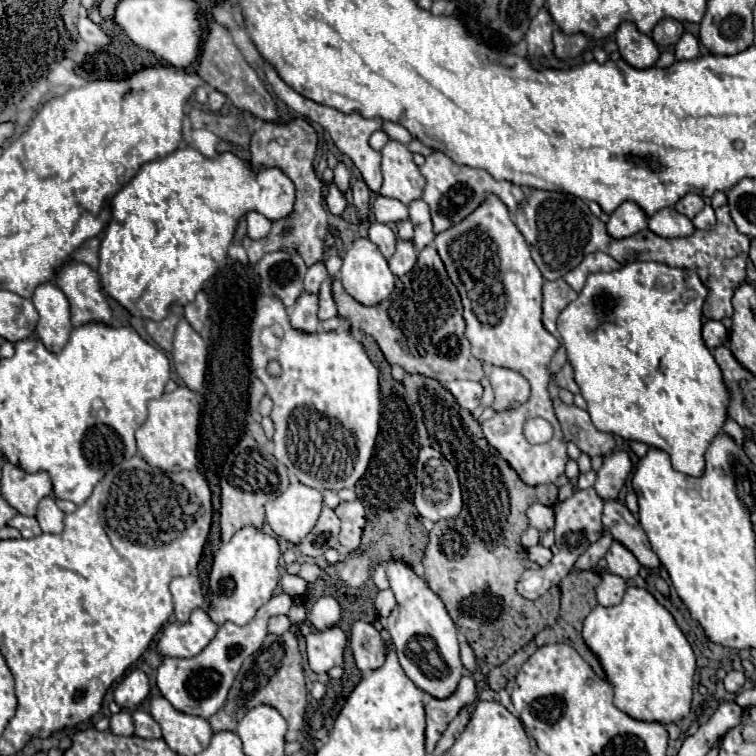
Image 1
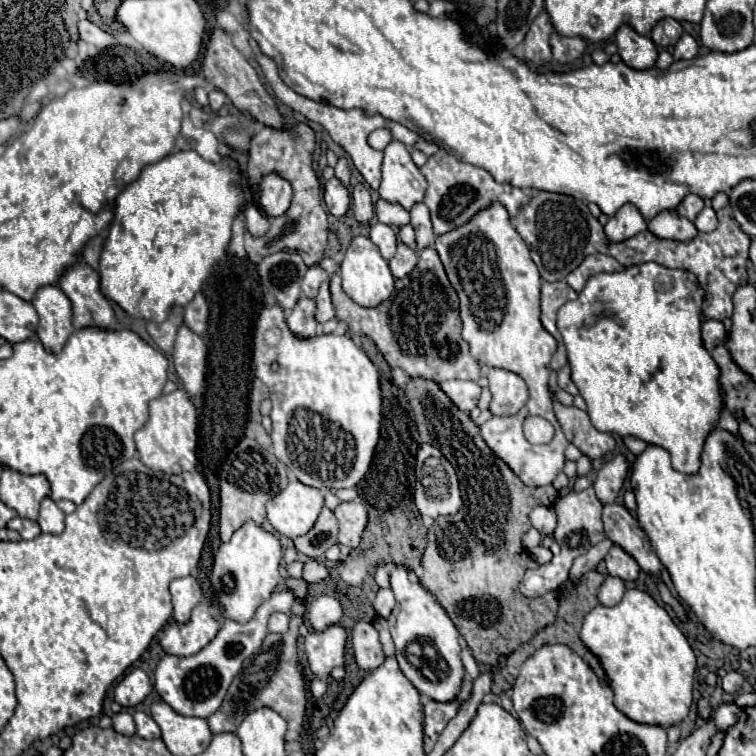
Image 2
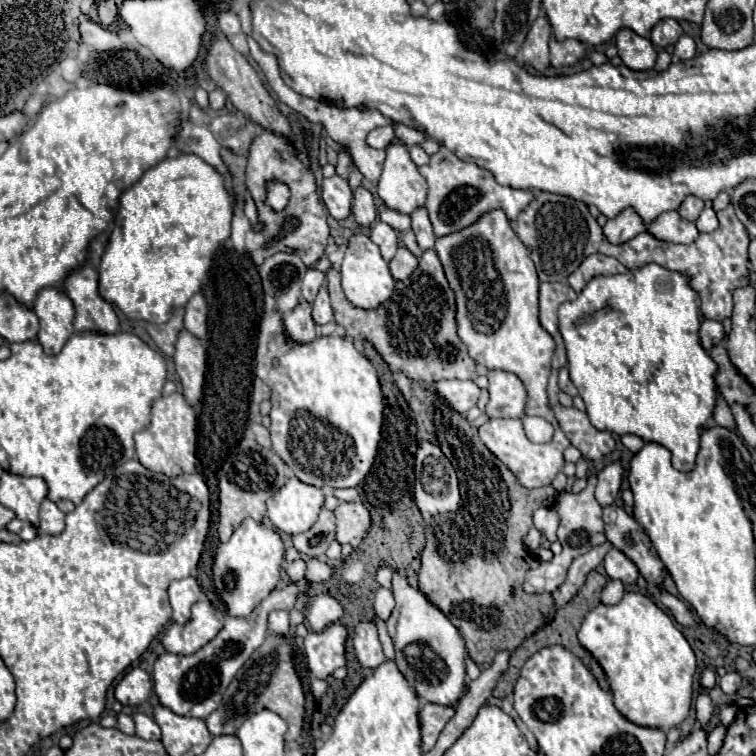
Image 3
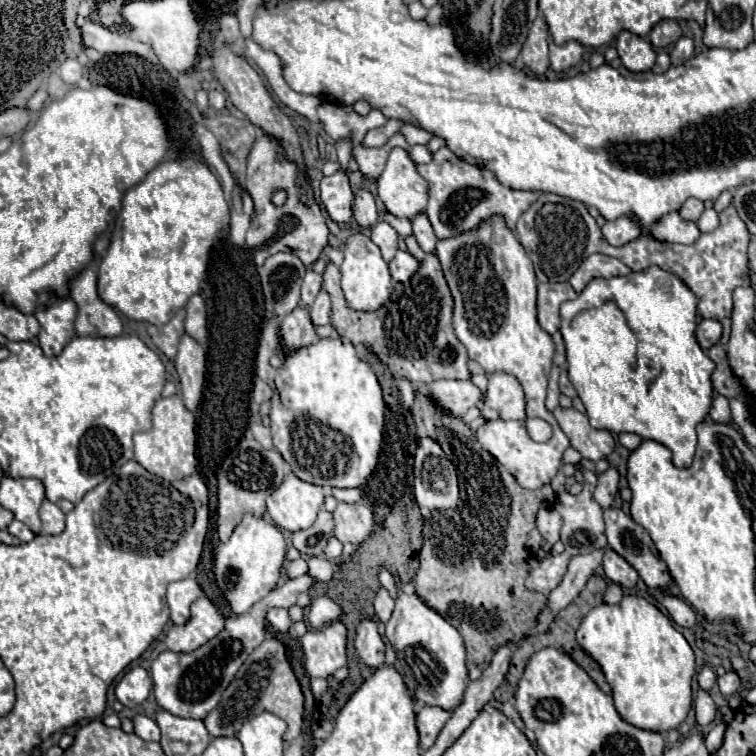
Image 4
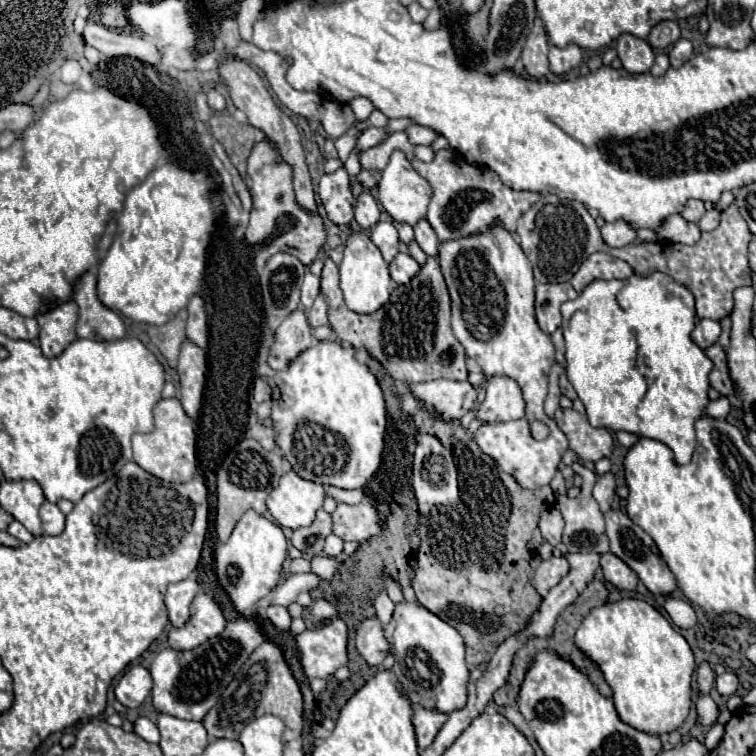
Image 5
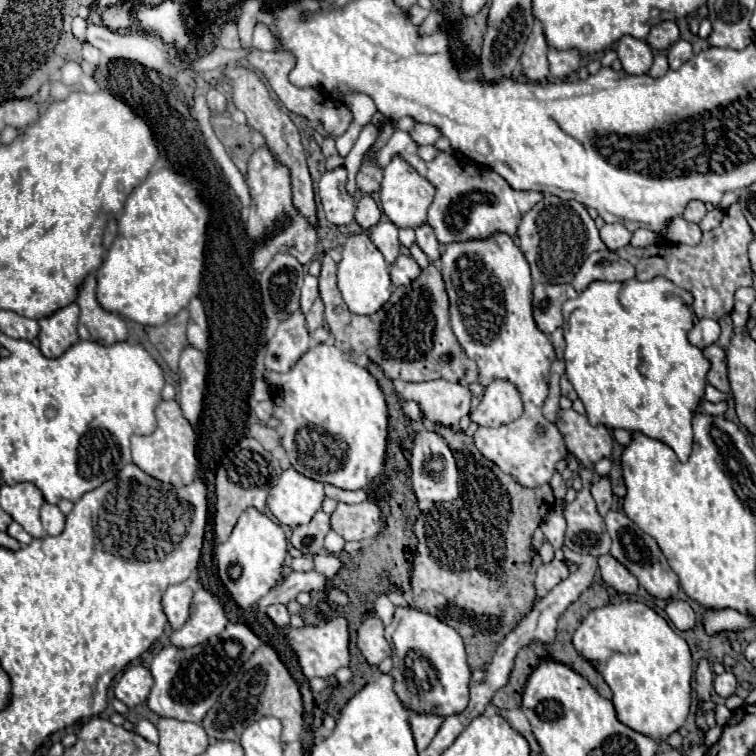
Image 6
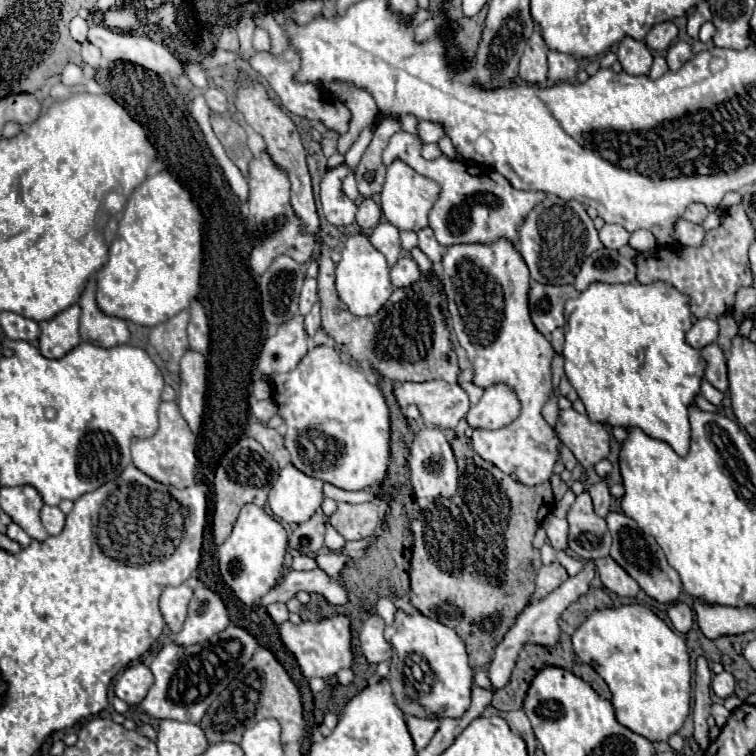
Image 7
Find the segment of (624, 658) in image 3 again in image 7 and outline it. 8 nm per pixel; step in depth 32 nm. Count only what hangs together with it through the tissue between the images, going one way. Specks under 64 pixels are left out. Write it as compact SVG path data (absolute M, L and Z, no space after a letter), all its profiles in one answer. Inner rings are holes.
M622 604L592 612L572 636L580 662L590 664L608 684L616 718L622 726L652 740L666 742L690 712L690 654L682 636L642 604Z

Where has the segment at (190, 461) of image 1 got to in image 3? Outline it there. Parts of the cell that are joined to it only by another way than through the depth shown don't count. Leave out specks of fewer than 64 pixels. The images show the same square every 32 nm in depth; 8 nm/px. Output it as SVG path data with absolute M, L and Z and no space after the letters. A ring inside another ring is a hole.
M182 392L160 396L152 402L150 426L134 434L138 460L152 472L180 476L196 470L196 412Z

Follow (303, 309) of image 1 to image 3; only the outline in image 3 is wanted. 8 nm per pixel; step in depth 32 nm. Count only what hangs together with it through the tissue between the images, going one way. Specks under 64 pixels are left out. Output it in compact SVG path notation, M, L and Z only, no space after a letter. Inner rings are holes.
M302 300L288 316L284 316L286 332L296 342L310 342L318 336L318 326L312 320L312 304Z

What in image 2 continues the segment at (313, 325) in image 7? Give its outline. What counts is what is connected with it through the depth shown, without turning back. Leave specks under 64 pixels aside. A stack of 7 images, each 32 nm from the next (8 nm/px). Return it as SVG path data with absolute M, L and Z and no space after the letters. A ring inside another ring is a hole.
M324 282L320 286L320 292L316 296L316 320L318 322L326 322L326 320L332 320L336 316L336 310L334 310L334 304L332 304L332 298L330 298L330 288L328 288L328 282Z

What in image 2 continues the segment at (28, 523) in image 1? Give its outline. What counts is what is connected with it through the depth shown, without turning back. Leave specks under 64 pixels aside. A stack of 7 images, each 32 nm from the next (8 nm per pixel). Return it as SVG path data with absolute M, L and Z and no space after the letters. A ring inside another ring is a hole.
M20 516L12 518L12 520L8 522L8 528L18 530L18 532L20 532L20 536L22 536L24 540L36 538L36 536L40 534L40 526L38 526L38 522L36 522L36 520L28 520L28 518L20 518Z

